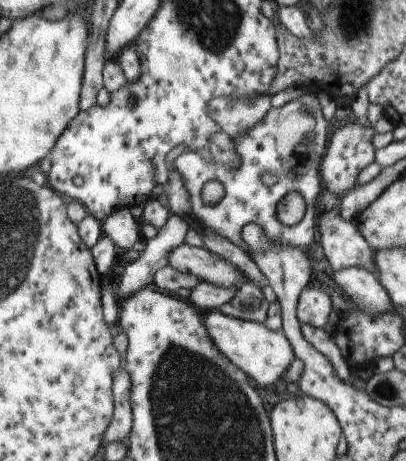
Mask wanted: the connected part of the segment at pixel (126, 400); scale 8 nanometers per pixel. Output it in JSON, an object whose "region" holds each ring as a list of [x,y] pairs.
{"region":[[[122,368],[115,378],[115,417],[106,431],[105,439],[108,443],[127,441],[133,426],[132,377]]]}

